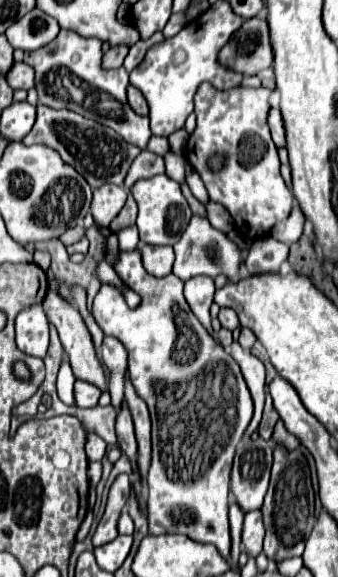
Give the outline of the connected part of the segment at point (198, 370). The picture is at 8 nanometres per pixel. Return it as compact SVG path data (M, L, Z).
M122 251L120 253L120 259L116 263L116 273L118 277L130 287L134 289L140 297L142 297L142 303L138 309L128 309L125 299L122 299L122 295L114 295L114 293L97 293L94 298L92 306L92 315L96 319L96 323L100 325L100 329L104 331L104 335L112 335L116 339L120 339L124 343L124 347L128 349L128 379L132 381L136 393L146 401L148 409L150 409L150 417L152 417L152 467L150 467L150 473L148 473L148 487L150 487L150 497L148 497L148 527L150 527L150 533L152 535L160 535L160 533L184 533L188 535L192 541L198 541L198 543L212 543L218 553L224 557L224 559L230 559L230 523L228 523L228 489L230 489L230 469L232 469L232 457L234 457L234 451L236 451L236 445L240 443L250 419L252 419L252 397L250 397L250 391L244 383L244 377L240 373L240 367L238 363L222 349L216 345L216 341L210 337L210 333L204 329L204 325L196 319L196 315L190 311L186 299L184 299L184 293L182 293L182 281L170 273L166 277L154 277L150 275L144 265L142 265L142 259L140 259L140 251Z

